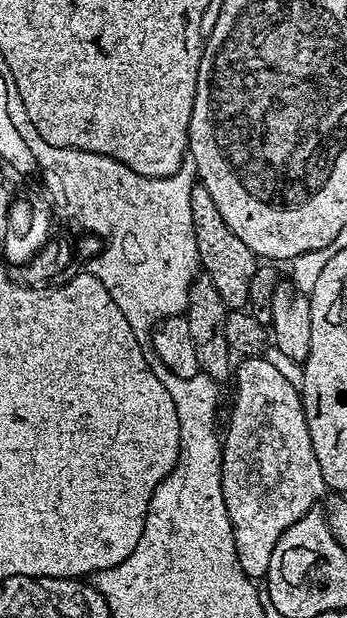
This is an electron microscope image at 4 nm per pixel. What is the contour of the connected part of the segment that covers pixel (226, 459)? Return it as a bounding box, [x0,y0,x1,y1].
[221,354,327,580]

